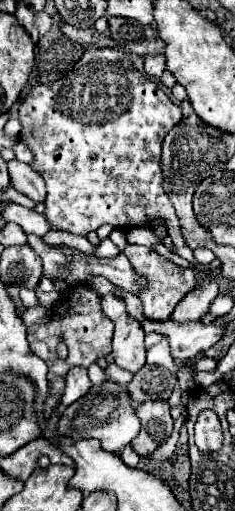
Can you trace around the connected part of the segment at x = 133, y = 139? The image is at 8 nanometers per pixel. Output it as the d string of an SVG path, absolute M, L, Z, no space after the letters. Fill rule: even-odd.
M89 49L75 67L59 81L37 85L19 107L21 133L17 135L33 153L33 171L45 179L45 217L55 229L87 235L103 223L115 229L149 225L155 219L167 223L177 249L185 247L185 237L171 199L163 191L161 149L165 135L181 121L183 113L155 81L135 69L131 59L119 49Z

